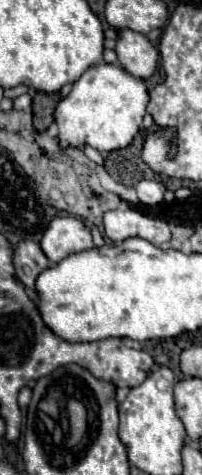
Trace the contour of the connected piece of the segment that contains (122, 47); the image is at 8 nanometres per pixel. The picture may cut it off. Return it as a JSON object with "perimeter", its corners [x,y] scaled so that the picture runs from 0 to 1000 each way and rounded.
{"perimeter":[[[594,61],[574,78],[574,103],[584,133],[663,162],[733,166],[782,137],[782,107],[772,99],[723,82],[723,74],[693,74],[673,65]]]}

